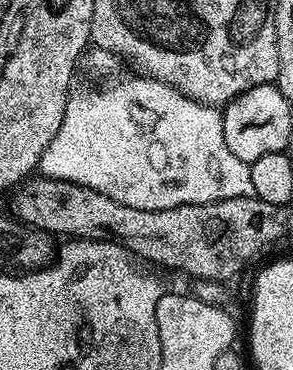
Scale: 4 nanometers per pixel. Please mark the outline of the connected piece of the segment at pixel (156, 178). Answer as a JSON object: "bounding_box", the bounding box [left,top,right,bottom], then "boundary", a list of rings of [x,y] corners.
{"bounding_box":[38,77,254,211],"boundary":[[[147,77],[139,78],[114,84],[109,89],[104,103],[98,104],[93,111],[88,110],[95,105],[95,97],[88,91],[73,90],[69,94],[67,105],[64,107],[62,125],[54,139],[50,141],[46,153],[42,153],[38,168],[39,174],[46,179],[70,181],[94,189],[98,193],[106,193],[106,197],[114,197],[114,201],[118,201],[122,205],[130,205],[134,209],[150,209],[151,211],[174,209],[178,205],[186,205],[187,203],[209,203],[210,201],[222,201],[230,197],[254,196],[254,184],[250,182],[249,164],[243,163],[238,157],[234,157],[234,153],[230,153],[230,148],[226,145],[226,137],[222,133],[223,114],[217,108],[209,107],[207,103],[199,103],[196,99],[191,99],[177,87],[171,87],[168,83],[159,83],[158,80]]]}

